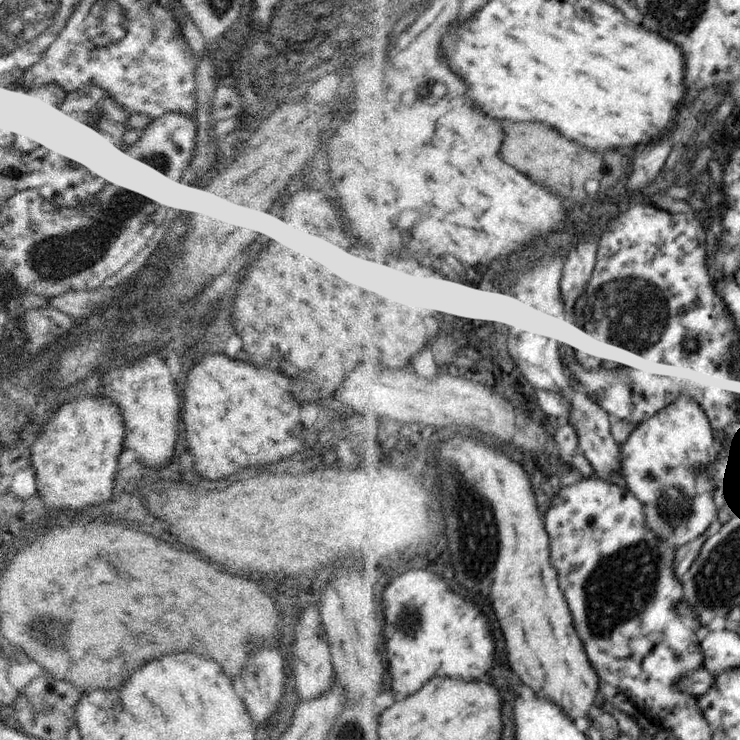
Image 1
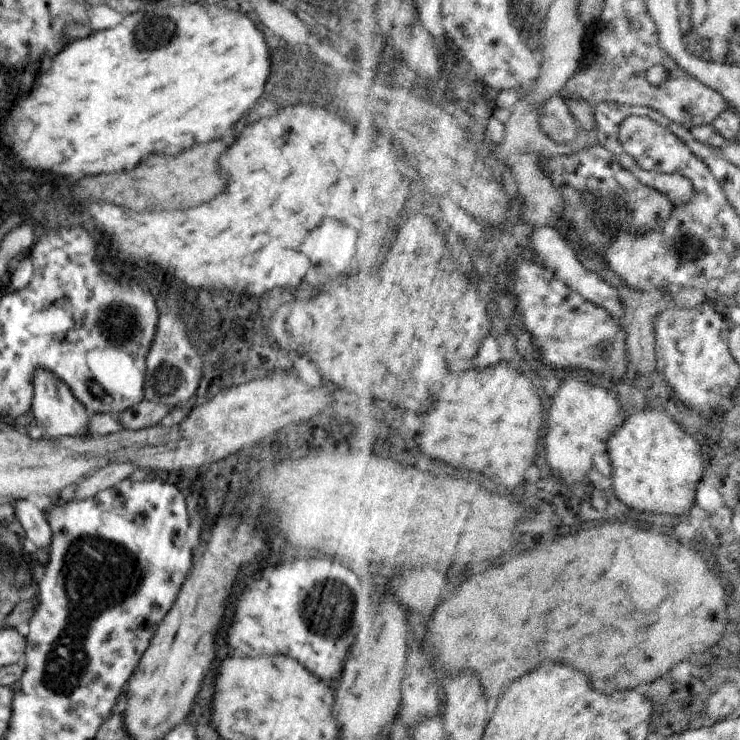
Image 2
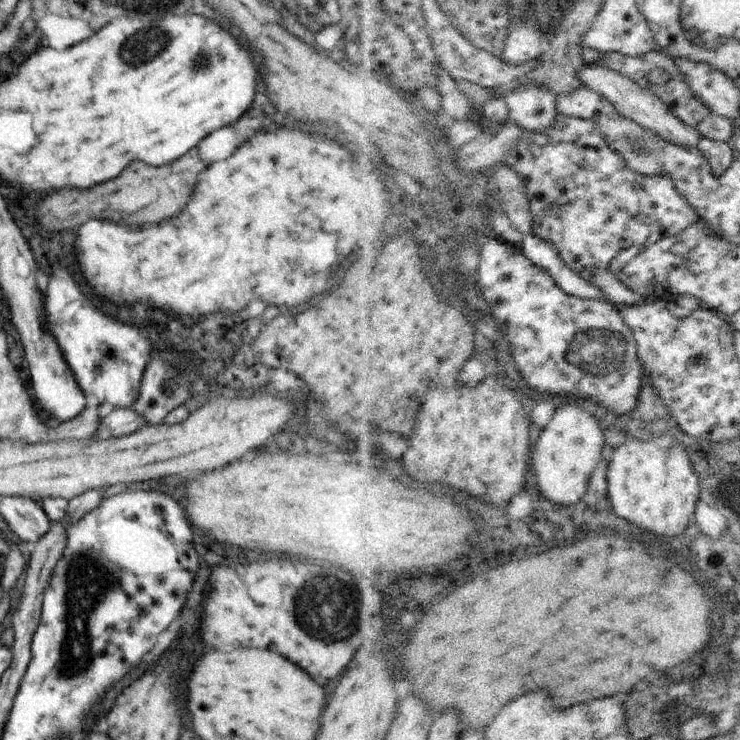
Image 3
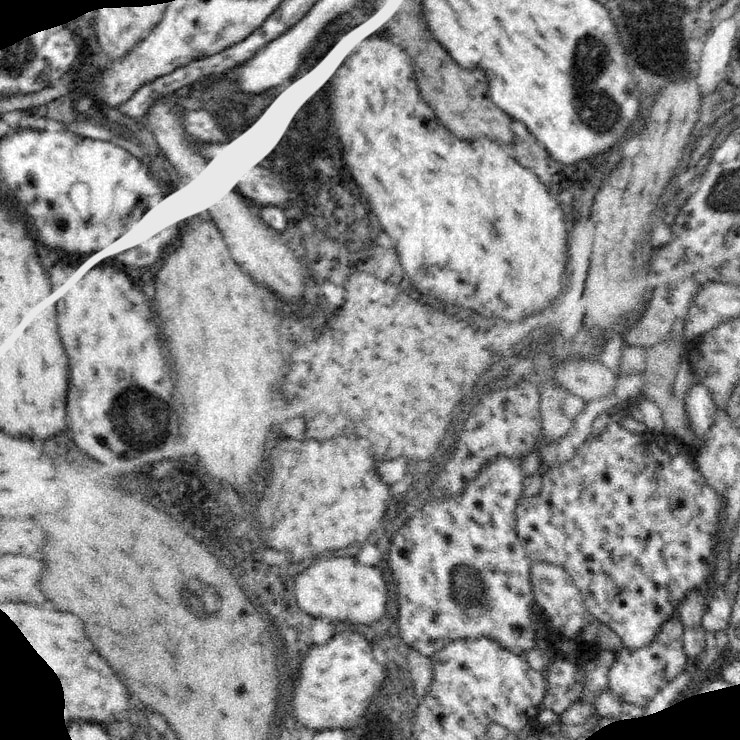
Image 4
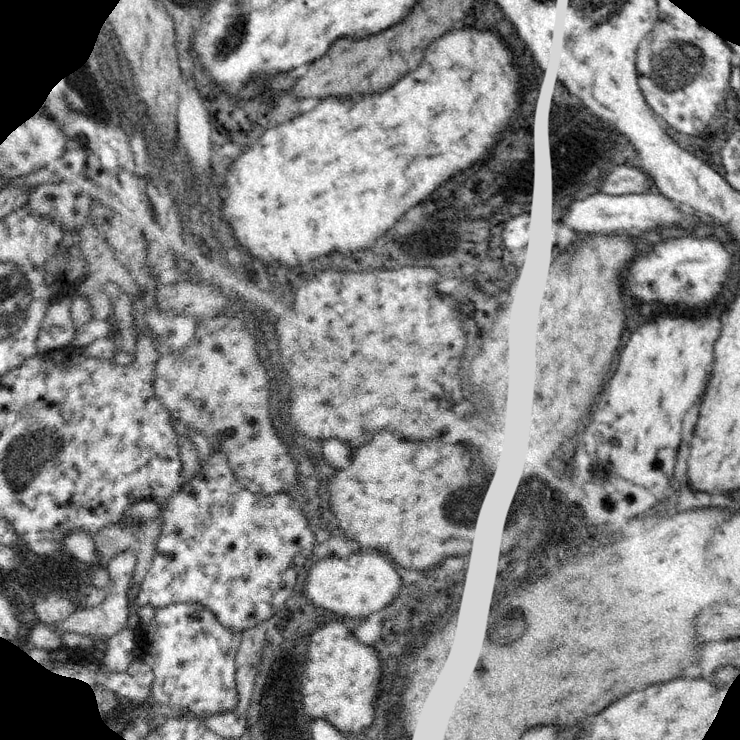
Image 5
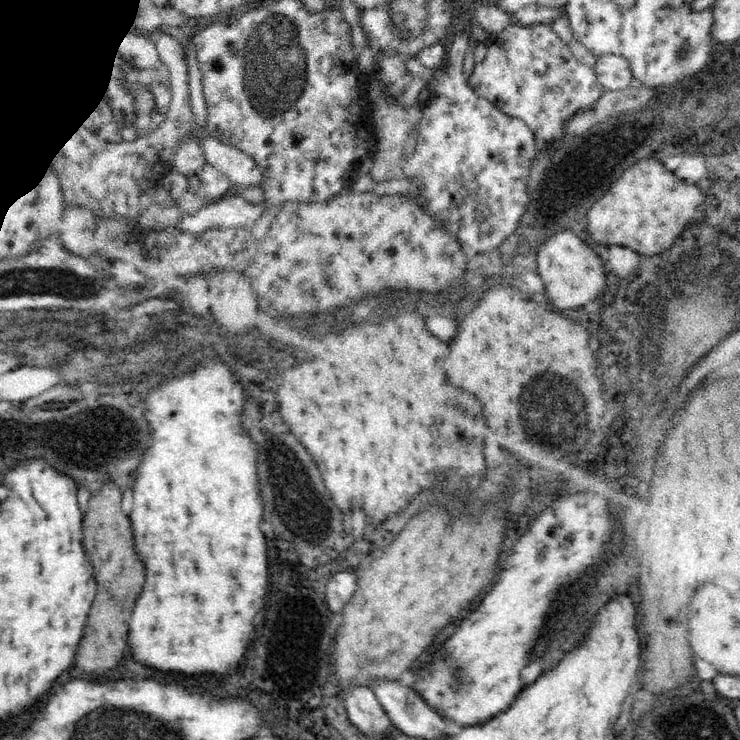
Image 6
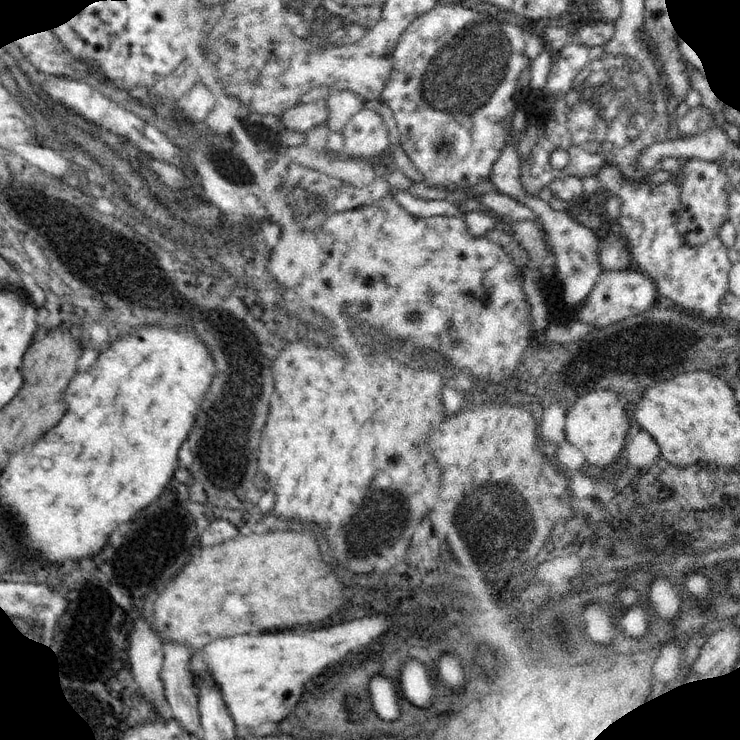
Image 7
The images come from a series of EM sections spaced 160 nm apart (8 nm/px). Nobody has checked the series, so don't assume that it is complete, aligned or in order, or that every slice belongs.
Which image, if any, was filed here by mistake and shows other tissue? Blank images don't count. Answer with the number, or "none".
none

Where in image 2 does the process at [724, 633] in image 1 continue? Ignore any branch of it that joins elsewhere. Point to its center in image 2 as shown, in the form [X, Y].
[7, 648]

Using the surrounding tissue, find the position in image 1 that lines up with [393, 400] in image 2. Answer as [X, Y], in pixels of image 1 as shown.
[341, 413]

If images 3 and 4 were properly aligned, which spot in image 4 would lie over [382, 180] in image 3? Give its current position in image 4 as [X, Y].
[563, 329]

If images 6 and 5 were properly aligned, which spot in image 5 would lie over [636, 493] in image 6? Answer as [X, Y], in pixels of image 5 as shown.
[623, 537]

